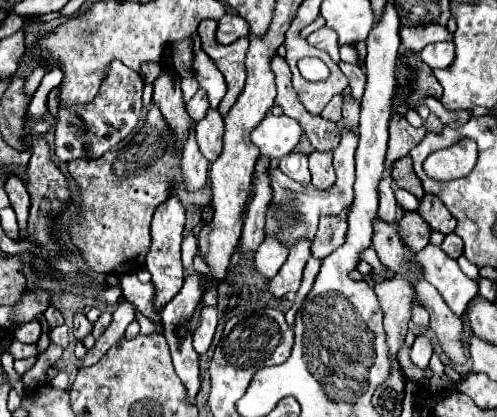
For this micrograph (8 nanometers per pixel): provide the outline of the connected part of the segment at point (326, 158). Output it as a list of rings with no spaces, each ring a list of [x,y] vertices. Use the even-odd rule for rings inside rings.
[[[312,152],[308,156],[310,160],[310,174],[312,174],[312,184],[320,190],[330,188],[336,182],[336,174],[332,168],[332,152]]]

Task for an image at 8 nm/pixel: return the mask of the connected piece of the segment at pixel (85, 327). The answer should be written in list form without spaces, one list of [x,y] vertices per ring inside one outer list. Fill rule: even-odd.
[[[78,312],[78,314],[74,316],[74,338],[76,338],[78,342],[84,342],[84,338],[90,336],[90,332],[92,332],[92,324],[86,320],[84,312]]]

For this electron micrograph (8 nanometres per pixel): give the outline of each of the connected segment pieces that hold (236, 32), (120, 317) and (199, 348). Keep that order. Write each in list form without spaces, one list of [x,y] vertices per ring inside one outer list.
[[[226,14],[218,22],[216,38],[220,40],[220,44],[232,44],[236,38],[242,38],[248,34],[250,34],[250,28],[246,20],[240,18],[240,14]]]
[[[122,300],[114,312],[114,318],[110,322],[110,326],[106,328],[106,332],[96,340],[96,346],[92,350],[88,350],[86,358],[84,360],[78,360],[78,368],[84,368],[84,366],[92,366],[96,364],[112,344],[120,342],[120,338],[124,338],[124,332],[126,328],[136,320],[136,312],[138,308],[128,302],[128,300]]]
[[[202,306],[198,328],[194,332],[194,348],[198,354],[204,354],[210,348],[214,330],[216,330],[216,308]]]

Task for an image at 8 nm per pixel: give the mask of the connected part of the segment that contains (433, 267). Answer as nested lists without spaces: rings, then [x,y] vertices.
[[[428,244],[428,248],[416,254],[416,264],[420,264],[424,278],[434,284],[450,310],[456,316],[462,316],[468,302],[474,298],[474,280],[458,268],[456,260],[434,244]]]

